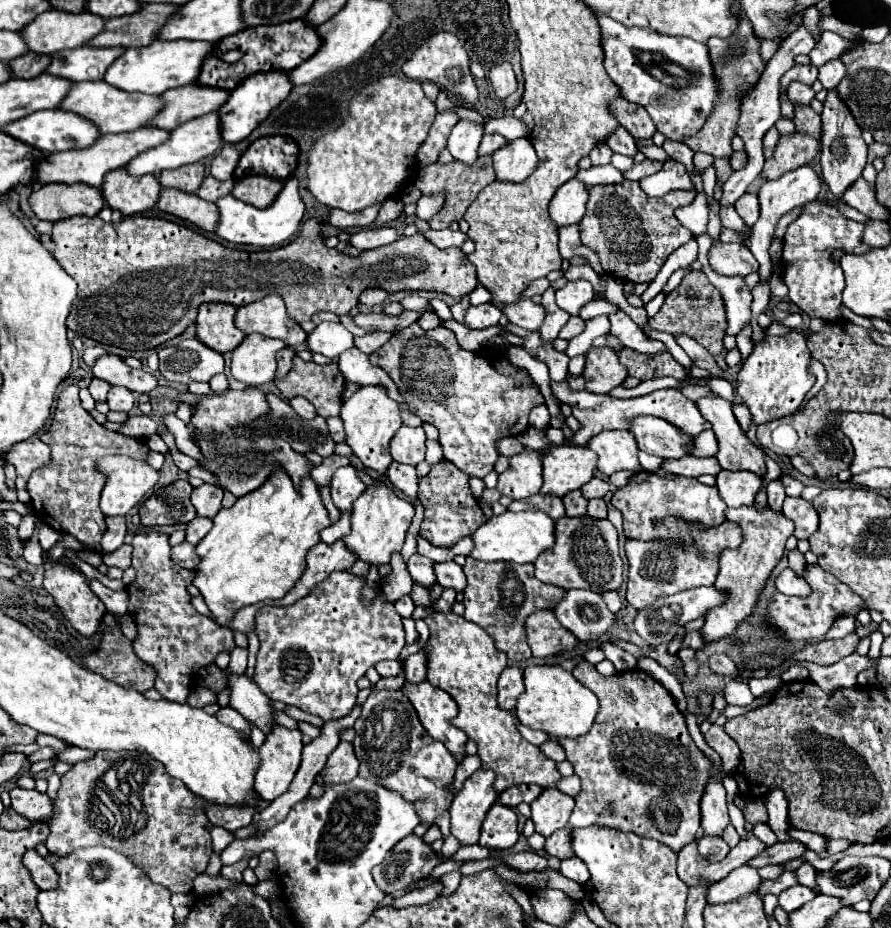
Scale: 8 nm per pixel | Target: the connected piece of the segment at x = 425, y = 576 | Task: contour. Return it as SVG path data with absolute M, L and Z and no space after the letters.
M413 554L407 562L407 570L425 588L431 588L435 584L435 580L433 580L433 562L429 558L425 558L421 554Z

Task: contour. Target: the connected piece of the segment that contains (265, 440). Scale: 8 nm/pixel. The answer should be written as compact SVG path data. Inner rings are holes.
M245 388L245 390L227 390L225 394L213 394L205 396L203 400L197 400L193 404L193 416L191 416L191 426L193 426L193 442L199 446L203 460L199 462L201 468L209 470L211 474L217 476L217 486L231 492L233 496L241 498L259 486L267 482L267 478L273 474L273 464L279 466L281 470L289 472L287 476L293 480L293 484L299 488L301 480L309 476L313 464L303 456L297 454L285 440L281 438L271 438L271 436L239 436L233 430L241 426L249 426L261 416L269 412L269 404L265 400L265 392L259 388Z

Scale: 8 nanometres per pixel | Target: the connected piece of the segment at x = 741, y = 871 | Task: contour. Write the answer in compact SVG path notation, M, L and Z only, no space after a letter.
M745 864L741 868L735 868L733 872L729 872L723 880L715 882L707 892L707 902L723 904L729 900L737 900L737 896L757 890L759 882L761 882L761 876L757 874L757 870Z

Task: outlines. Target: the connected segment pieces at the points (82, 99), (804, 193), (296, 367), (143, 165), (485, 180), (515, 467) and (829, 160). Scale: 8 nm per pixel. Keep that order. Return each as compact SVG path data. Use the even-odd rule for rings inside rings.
M73 82L67 96L57 106L59 110L73 112L93 122L101 134L121 134L131 132L145 126L161 108L159 96L141 96L139 92L117 92L117 88L109 88L109 84L101 82Z
M803 166L803 168L797 168L793 172L787 172L785 176L781 176L779 180L773 180L773 182L763 182L761 190L759 190L759 204L761 204L761 218L757 220L757 224L753 226L753 236L751 236L751 242L749 242L749 250L753 252L753 256L757 258L759 262L759 274L761 274L761 280L769 278L771 274L771 258L769 258L769 244L771 244L771 236L773 236L773 230L775 230L775 224L779 222L781 216L785 216L787 212L791 212L793 208L797 206L803 206L811 200L817 198L821 190L821 178L815 174L813 168L809 166Z
M295 356L289 374L283 376L283 380L275 380L275 386L281 390L285 400L293 396L307 398L323 418L339 416L345 378L337 364L319 366L315 362L303 362Z
M217 112L205 114L201 118L193 118L185 124L181 124L179 128L173 128L169 132L169 138L165 142L161 142L157 148L149 148L149 150L141 152L139 156L135 156L135 160L129 160L125 164L125 170L131 176L143 176L143 174L155 174L157 176L161 170L179 168L183 164L193 164L193 162L199 162L203 158L209 158L217 152L217 148L223 146L219 128L221 128L221 124L217 120Z
M481 156L471 166L465 166L465 164L459 164L459 162L449 162L449 164L435 162L435 164L429 164L429 166L421 168L421 172L417 176L417 182L415 182L417 188L421 190L421 194L425 194L425 196L443 194L445 196L443 208L429 220L429 226L433 230L437 230L437 228L447 228L453 220L461 220L467 206L477 198L477 194L487 184L491 184L493 178L495 178L495 170L493 170L493 164L491 164L491 156Z
M523 448L519 454L509 458L509 468L499 474L497 490L513 500L525 500L537 494L541 484L541 454L537 450Z
M829 90L827 100L823 102L821 112L821 168L823 168L823 180L833 192L835 200L841 202L845 190L861 176L865 164L867 164L867 144L861 138L861 130L857 128L857 122L853 116L849 116L849 110L837 100L837 92Z

